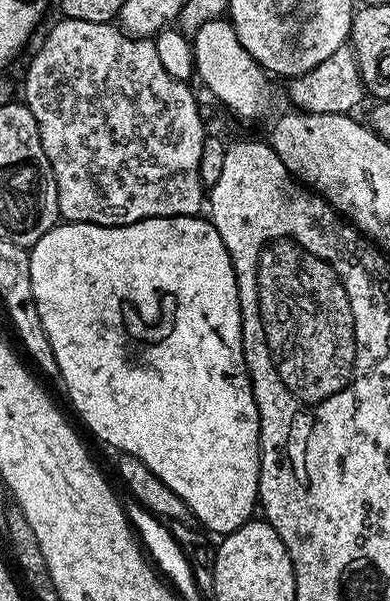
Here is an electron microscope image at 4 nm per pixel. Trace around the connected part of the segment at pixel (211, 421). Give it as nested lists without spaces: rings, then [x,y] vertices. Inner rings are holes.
[[[196,215],[194,217],[154,217],[153,219],[145,219],[138,221],[132,225],[94,225],[93,223],[81,223],[73,221],[70,223],[56,224],[45,235],[41,235],[41,239],[36,245],[30,246],[31,266],[29,267],[29,275],[33,283],[33,299],[37,303],[37,315],[41,315],[41,327],[45,327],[45,335],[49,335],[49,343],[53,347],[53,355],[55,362],[59,368],[58,376],[63,377],[63,385],[67,388],[67,397],[71,400],[73,408],[79,412],[81,420],[87,424],[87,429],[99,441],[104,441],[107,445],[119,449],[123,453],[132,453],[137,459],[141,459],[141,463],[145,463],[145,467],[149,467],[149,471],[153,471],[153,475],[157,475],[157,479],[161,479],[161,483],[165,483],[165,487],[169,487],[169,491],[173,491],[184,501],[191,509],[191,513],[195,516],[196,522],[204,530],[212,529],[218,535],[226,535],[231,533],[237,527],[241,527],[247,521],[252,520],[254,511],[257,509],[259,500],[259,412],[257,411],[257,403],[255,396],[251,390],[251,376],[247,374],[247,365],[243,362],[243,316],[239,310],[239,288],[237,287],[237,279],[235,278],[235,268],[231,262],[229,251],[225,247],[225,243],[221,243],[221,235],[217,235],[217,227],[211,224],[206,216]]]

